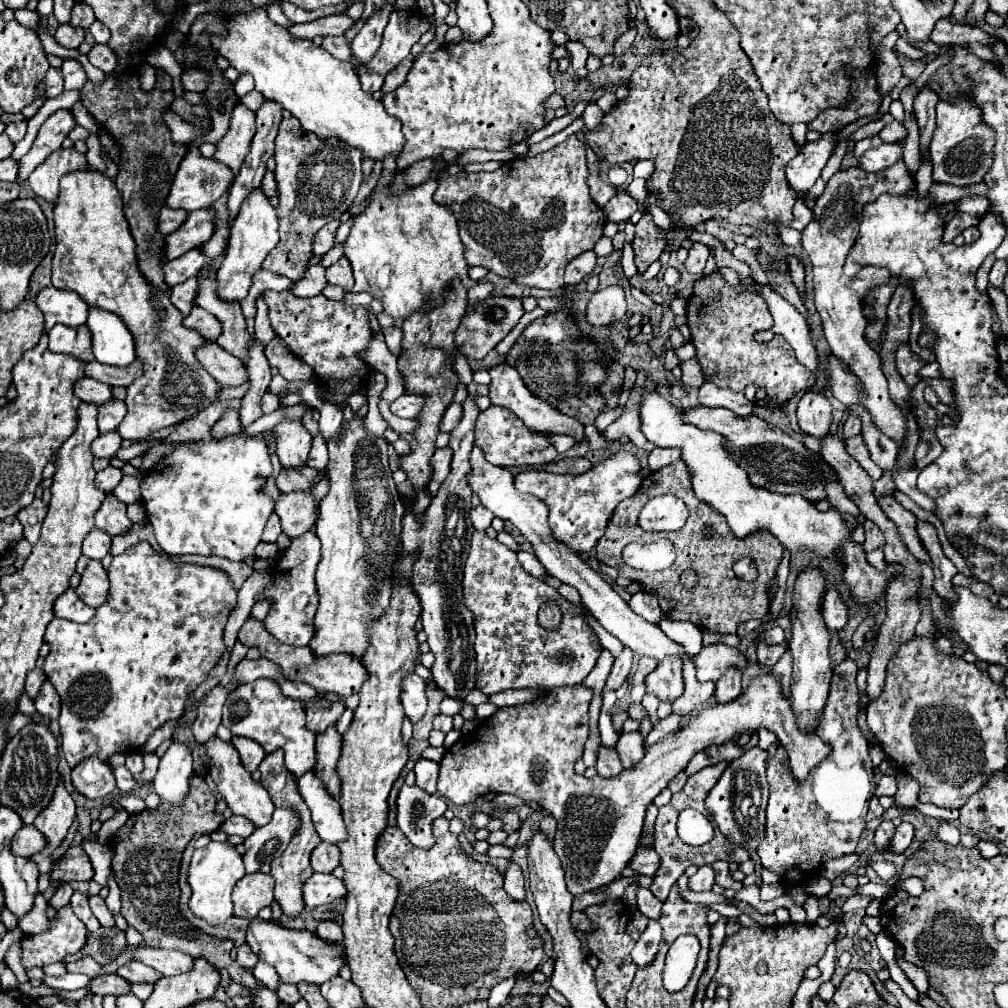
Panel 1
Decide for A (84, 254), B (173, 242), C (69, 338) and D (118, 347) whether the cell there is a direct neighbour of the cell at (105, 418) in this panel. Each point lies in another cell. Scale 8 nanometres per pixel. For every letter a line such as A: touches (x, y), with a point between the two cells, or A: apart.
A: touches (124, 416)
B: apart
C: apart
D: apart

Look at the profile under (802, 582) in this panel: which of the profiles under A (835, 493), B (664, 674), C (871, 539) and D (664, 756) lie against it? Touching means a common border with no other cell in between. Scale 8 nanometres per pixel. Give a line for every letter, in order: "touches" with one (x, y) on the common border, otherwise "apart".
A: apart
B: apart
C: apart
D: touches (795, 721)

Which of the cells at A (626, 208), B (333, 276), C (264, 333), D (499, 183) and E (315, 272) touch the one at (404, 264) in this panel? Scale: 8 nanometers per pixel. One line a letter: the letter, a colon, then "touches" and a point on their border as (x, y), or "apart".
A: apart
B: touches (352, 270)
C: apart
D: touches (455, 218)
E: apart

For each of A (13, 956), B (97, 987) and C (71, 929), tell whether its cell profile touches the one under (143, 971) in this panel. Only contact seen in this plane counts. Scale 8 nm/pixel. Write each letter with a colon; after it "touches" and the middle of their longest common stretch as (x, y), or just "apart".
A: apart
B: touches (124, 978)
C: apart

